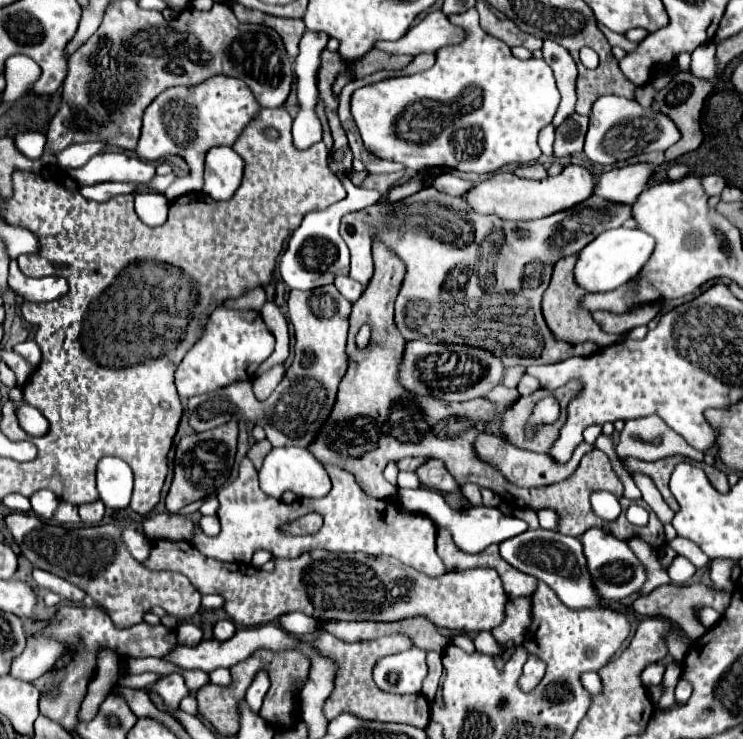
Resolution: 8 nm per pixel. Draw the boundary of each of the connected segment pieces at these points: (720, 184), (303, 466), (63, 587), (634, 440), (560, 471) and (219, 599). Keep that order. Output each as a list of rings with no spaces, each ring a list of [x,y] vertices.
[[[707,174],[707,176],[703,178],[703,188],[707,190],[709,196],[721,194],[725,186],[727,186],[727,180],[725,180],[723,176],[719,176],[719,174]]]
[[[295,446],[273,448],[259,470],[259,482],[261,490],[273,498],[281,498],[281,494],[287,490],[295,492],[299,498],[323,498],[331,490],[331,480],[327,478],[327,472],[323,470],[321,462],[315,460],[309,450]]]
[[[35,568],[35,570],[33,570],[33,580],[35,580],[39,586],[43,586],[43,588],[47,588],[47,590],[55,592],[55,594],[59,594],[59,596],[61,596],[61,598],[65,598],[65,600],[81,602],[81,600],[85,598],[83,590],[79,590],[79,588],[71,586],[71,582],[67,582],[67,580],[59,578],[59,576],[51,574],[51,572],[45,572],[45,570]]]
[[[655,414],[625,422],[615,451],[620,460],[629,456],[639,460],[659,460],[677,454],[695,462],[703,460],[703,452],[687,446],[687,442],[671,432],[671,428]]]
[[[487,434],[481,436],[479,442],[477,442],[477,452],[481,454],[481,458],[487,460],[487,462],[491,462],[495,468],[499,468],[499,472],[510,482],[523,488],[541,487],[543,484],[551,484],[551,482],[565,480],[567,476],[571,476],[571,474],[575,472],[575,468],[577,468],[581,456],[583,456],[585,452],[589,452],[591,448],[593,448],[591,444],[581,442],[581,444],[575,448],[571,460],[560,465],[547,454],[537,454],[537,452],[529,452],[529,450],[519,450],[519,448],[507,446],[507,444],[503,444],[499,438],[493,438],[493,436],[487,436]]]
[[[207,594],[201,598],[201,607],[207,610],[216,610],[222,608],[224,598],[218,594]]]

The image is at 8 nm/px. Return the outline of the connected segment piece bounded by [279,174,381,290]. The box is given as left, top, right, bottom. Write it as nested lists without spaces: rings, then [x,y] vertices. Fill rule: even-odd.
[[[339,174],[338,177],[347,190],[347,198],[329,206],[323,212],[309,212],[303,218],[301,226],[291,234],[287,248],[279,258],[279,274],[281,274],[281,280],[289,288],[313,290],[317,286],[331,284],[337,274],[347,274],[349,272],[349,248],[343,242],[341,234],[337,234],[339,232],[339,220],[343,218],[343,214],[347,214],[351,210],[367,208],[367,206],[377,204],[381,200],[381,194],[377,190],[357,188],[351,184],[351,180],[347,176]]]

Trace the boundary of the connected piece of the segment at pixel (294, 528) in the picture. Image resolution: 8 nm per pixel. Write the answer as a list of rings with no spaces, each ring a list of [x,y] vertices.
[[[309,512],[309,514],[305,514],[305,516],[301,516],[301,518],[293,520],[293,522],[289,522],[283,530],[285,530],[287,534],[291,534],[291,536],[313,534],[313,532],[319,530],[321,522],[323,522],[323,516],[321,516],[321,514],[317,514],[317,512]]]

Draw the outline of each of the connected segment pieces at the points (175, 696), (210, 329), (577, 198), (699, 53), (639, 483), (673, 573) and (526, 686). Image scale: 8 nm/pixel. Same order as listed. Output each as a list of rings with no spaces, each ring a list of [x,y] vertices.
[[[173,672],[173,674],[169,674],[169,676],[163,676],[159,682],[155,682],[155,684],[149,686],[149,688],[153,688],[155,692],[159,692],[159,694],[163,696],[165,704],[171,706],[171,708],[179,708],[177,704],[189,694],[183,676],[177,674],[177,672]]]
[[[217,306],[205,324],[203,336],[185,354],[185,358],[175,370],[175,386],[179,396],[187,400],[197,394],[225,388],[239,380],[253,380],[255,370],[271,356],[273,346],[275,338],[259,312]]]
[[[569,164],[557,176],[547,176],[543,180],[527,180],[515,174],[495,174],[489,180],[479,182],[467,192],[471,208],[479,214],[497,214],[503,220],[535,220],[559,210],[567,210],[587,200],[595,192],[593,172],[585,166]]]
[[[707,42],[707,44],[693,50],[689,72],[693,72],[699,78],[711,80],[717,74],[715,68],[717,68],[717,58],[715,58],[715,44],[713,42]]]
[[[635,474],[633,481],[641,492],[644,501],[655,512],[662,524],[671,523],[675,512],[669,508],[654,482],[646,475]]]
[[[677,556],[675,564],[671,564],[669,578],[671,578],[671,582],[673,582],[673,584],[677,584],[677,586],[685,586],[685,584],[693,578],[693,574],[695,574],[695,572],[697,572],[697,568],[695,568],[687,558]]]
[[[529,655],[527,662],[523,666],[523,674],[519,678],[519,686],[525,692],[531,692],[545,675],[546,664],[540,658]]]

